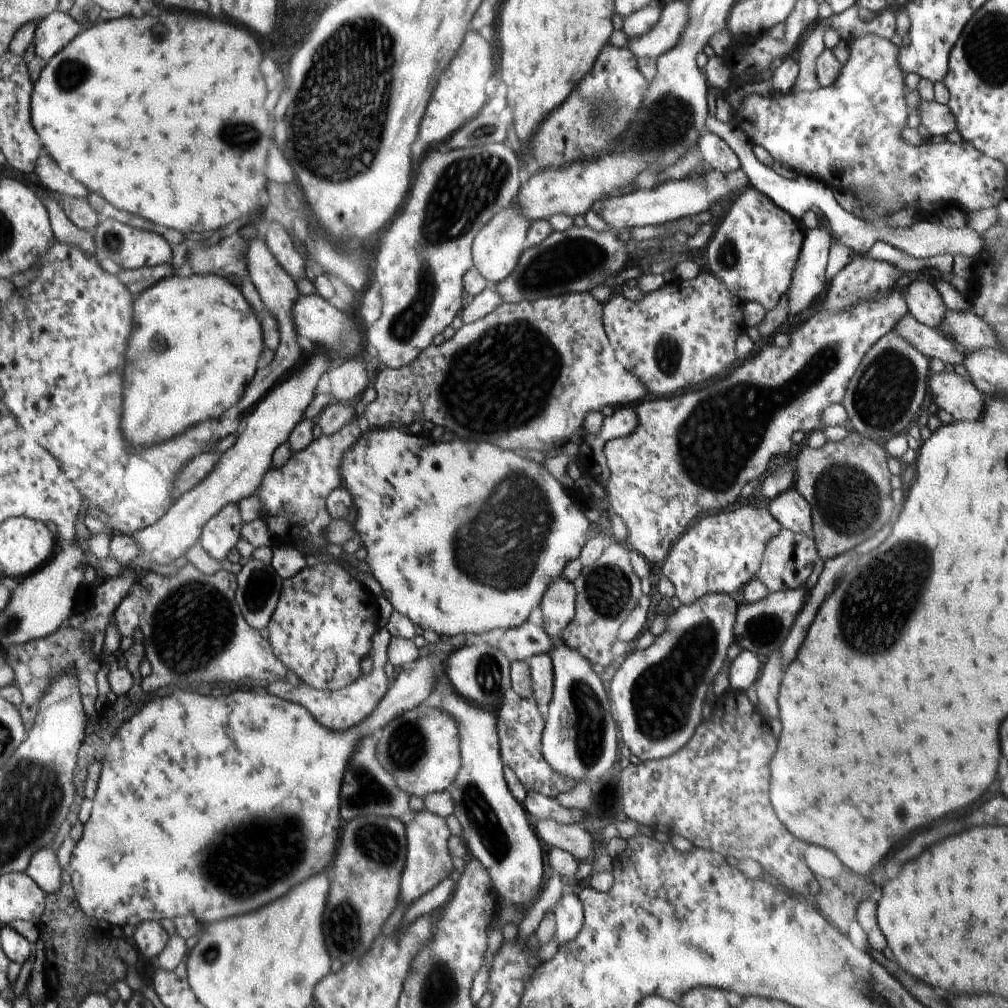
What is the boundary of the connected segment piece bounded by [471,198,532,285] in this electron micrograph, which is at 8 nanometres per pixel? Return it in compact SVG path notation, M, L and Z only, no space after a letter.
M514 198L510 207L495 214L478 231L471 244L473 266L482 274L488 284L495 285L502 282L516 268L520 255L525 249L523 244L531 224L532 221L521 213Z

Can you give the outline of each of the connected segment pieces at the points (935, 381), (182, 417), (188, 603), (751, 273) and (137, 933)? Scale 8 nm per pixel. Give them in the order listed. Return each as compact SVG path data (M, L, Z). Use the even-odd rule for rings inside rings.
M946 371L930 374L929 391L932 392L932 400L937 408L946 411L950 416L954 414L956 420L978 420L978 414L984 410L984 402L987 401L980 396L978 388L970 380L964 380L962 376Z
M183 271L140 293L138 332L130 344L130 372L126 372L126 384L130 384L126 388L126 436L130 436L130 444L150 446L170 440L198 422L218 418L242 398L262 352L262 328L240 292L224 277Z
M193 564L180 567L176 574L159 575L147 571L138 578L134 588L125 596L114 616L121 638L139 634L145 643L145 658L150 662L151 672L143 678L141 687L154 692L168 684L218 684L218 682L240 682L242 678L254 684L264 682L266 688L274 681L286 681L292 686L302 683L292 669L285 667L270 648L269 641L251 626L236 599L237 576L221 570L213 575L200 572Z
M749 184L738 194L726 218L708 242L708 271L741 301L758 302L769 311L787 294L792 273L808 228L802 219L778 208L765 194Z
M145 921L137 924L131 942L138 950L138 954L152 958L161 954L168 946L169 934L158 922Z

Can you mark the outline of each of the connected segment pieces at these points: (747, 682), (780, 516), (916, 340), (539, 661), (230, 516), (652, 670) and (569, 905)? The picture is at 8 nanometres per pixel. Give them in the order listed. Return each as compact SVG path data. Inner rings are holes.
M741 649L729 667L730 688L734 691L747 691L761 672L759 658L749 650Z
M792 487L770 501L770 514L781 528L812 534L812 511L804 497Z
M906 314L893 328L904 340L910 342L912 348L918 348L926 358L938 358L944 363L964 364L964 346L959 346L956 340L942 336L940 330L924 326L912 316Z
M539 654L528 660L533 686L533 698L538 708L545 711L553 697L554 665L550 655Z
M227 504L205 524L198 542L211 557L219 561L226 559L241 537L243 523L239 506Z
M708 593L689 605L676 603L675 612L667 618L666 630L648 648L630 653L615 670L608 694L620 745L628 746L628 750L642 762L665 759L678 752L704 720L708 686L723 670L727 650L734 643L733 628L740 603L738 596L726 593Z
M567 889L553 909L555 934L561 944L569 942L580 932L584 920L582 903L574 889Z

